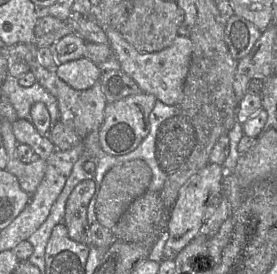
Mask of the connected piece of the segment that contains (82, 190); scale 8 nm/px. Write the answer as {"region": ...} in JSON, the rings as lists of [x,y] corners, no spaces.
{"region":[[[85,180],[73,189],[66,203],[64,225],[69,237],[79,243],[88,244],[90,224],[87,211],[94,194],[94,180]]]}

